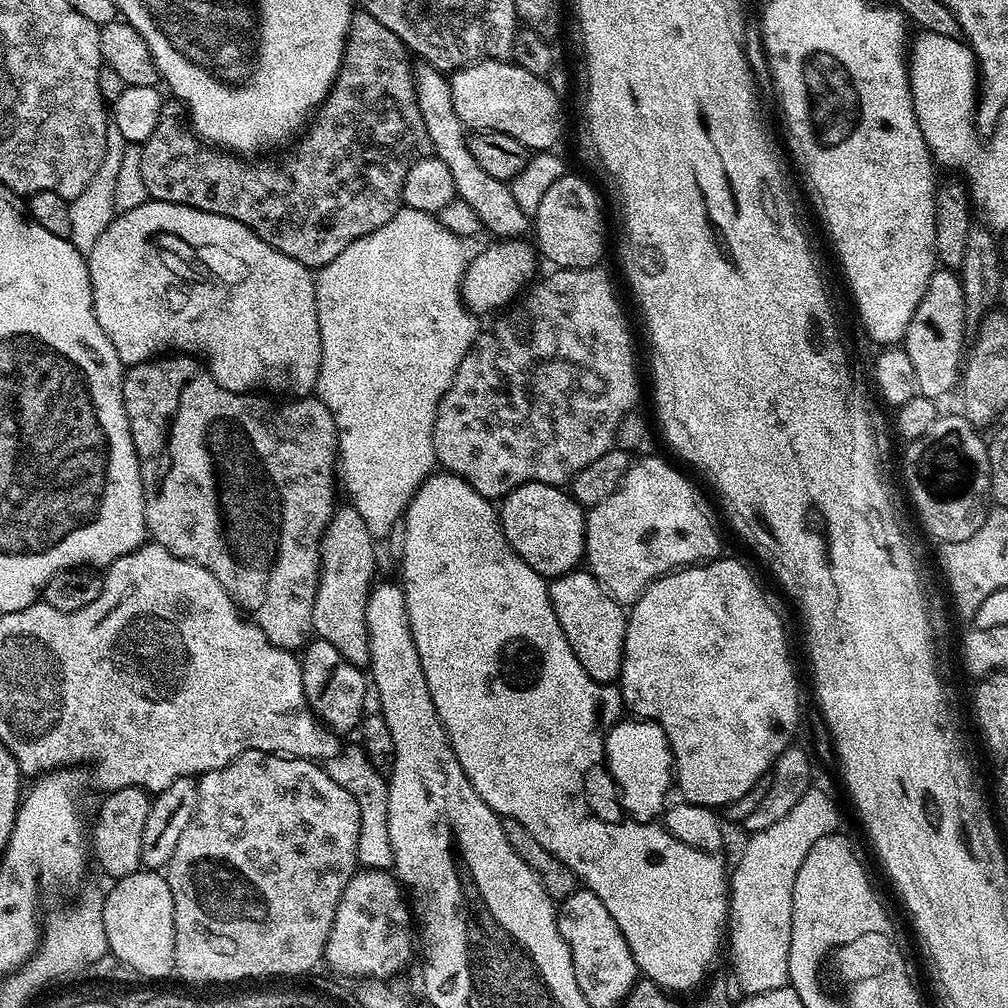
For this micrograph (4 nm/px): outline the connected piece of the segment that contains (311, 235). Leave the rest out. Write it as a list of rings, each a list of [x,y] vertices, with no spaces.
[[[363,10],[353,11],[336,80],[311,117],[303,133],[304,141],[289,164],[281,168],[272,164],[265,168],[243,164],[239,155],[209,146],[183,119],[164,114],[158,126],[154,126],[154,134],[140,145],[142,178],[149,197],[234,218],[234,222],[242,222],[271,248],[294,258],[305,268],[323,268],[334,262],[350,242],[378,230],[378,226],[386,226],[394,218],[404,203],[402,186],[406,174],[410,174],[410,166],[433,155],[426,122],[422,122],[422,110],[418,110],[414,64],[408,59],[410,53],[404,43],[386,30],[378,18]]]

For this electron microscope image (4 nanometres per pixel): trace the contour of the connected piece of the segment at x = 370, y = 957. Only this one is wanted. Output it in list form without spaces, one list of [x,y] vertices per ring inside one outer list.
[[[364,868],[357,870],[342,890],[323,963],[340,976],[388,982],[411,962],[412,940],[414,944],[414,916],[399,879],[383,868]]]

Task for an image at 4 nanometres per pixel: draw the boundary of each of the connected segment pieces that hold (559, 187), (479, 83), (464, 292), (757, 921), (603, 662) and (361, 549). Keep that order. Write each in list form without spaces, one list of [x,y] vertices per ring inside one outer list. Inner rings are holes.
[[[566,174],[562,178],[558,178],[558,182],[554,182],[554,186],[550,186],[550,190],[546,190],[546,194],[542,198],[542,203],[538,206],[534,217],[534,232],[536,228],[536,240],[534,239],[535,247],[538,249],[539,255],[544,256],[557,269],[562,268],[594,268],[601,263],[600,259],[604,256],[604,212],[600,209],[600,196],[583,180],[580,176],[572,176]]]
[[[482,60],[451,73],[450,94],[465,129],[510,134],[530,150],[552,150],[564,132],[564,108],[548,82],[514,62]]]
[[[524,238],[497,239],[492,242],[496,244],[482,249],[473,260],[471,257],[467,261],[464,283],[460,285],[460,295],[469,312],[481,314],[480,312],[492,312],[495,308],[503,309],[521,295],[520,287],[533,279],[531,276],[536,272],[536,260],[538,261],[537,249],[529,241],[528,245],[526,241]],[[516,295],[518,296],[515,298]]]
[[[819,786],[808,789],[806,794],[786,814],[786,818],[774,822],[761,832],[751,833],[747,837],[748,845],[740,856],[736,868],[730,872],[730,944],[732,940],[732,968],[736,971],[736,984],[741,993],[757,996],[770,990],[778,990],[788,984],[788,967],[790,966],[790,934],[792,933],[792,895],[794,894],[794,878],[798,878],[798,870],[802,862],[806,862],[806,854],[810,854],[810,846],[822,838],[833,835],[840,824],[840,812],[836,804]]]
[[[573,570],[555,577],[549,583],[548,593],[554,614],[566,634],[566,642],[570,642],[574,658],[582,662],[582,670],[600,684],[616,684],[624,665],[624,639],[628,625],[625,609],[606,594],[604,587],[587,570]]]
[[[351,506],[337,507],[320,542],[320,581],[314,602],[312,630],[319,639],[328,640],[346,662],[364,666],[371,661],[370,638],[366,622],[368,595],[376,576],[377,541],[367,532],[358,510]]]

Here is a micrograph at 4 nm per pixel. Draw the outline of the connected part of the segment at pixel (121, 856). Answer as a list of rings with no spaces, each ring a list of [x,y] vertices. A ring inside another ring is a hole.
[[[123,788],[107,793],[96,812],[96,830],[91,831],[90,846],[96,850],[100,868],[111,878],[129,876],[141,871],[142,829],[146,827],[146,814],[150,814],[152,800],[142,788]]]

